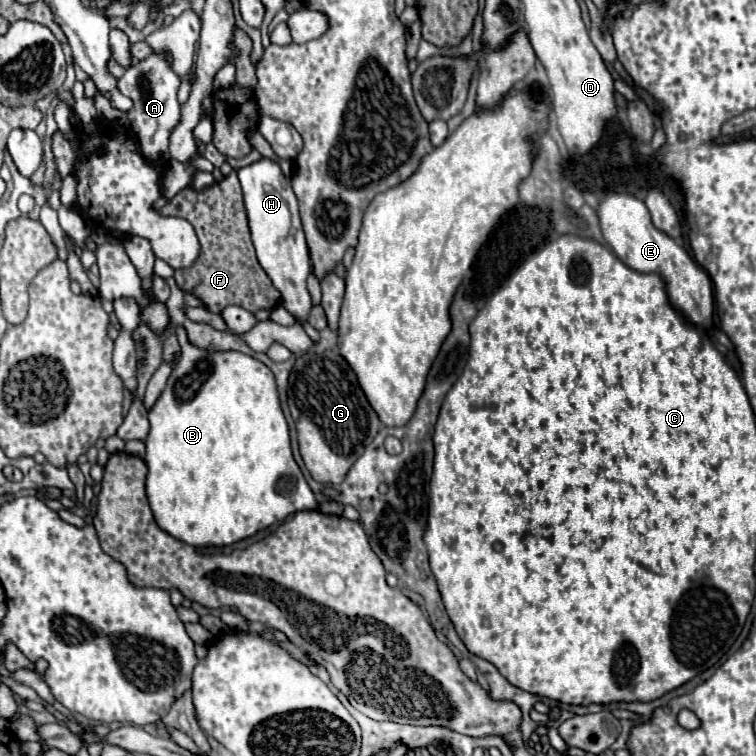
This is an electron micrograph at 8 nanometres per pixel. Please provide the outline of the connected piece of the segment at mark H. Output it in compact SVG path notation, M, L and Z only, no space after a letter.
M261 157L259 161L237 169L237 177L241 181L245 197L249 231L257 251L257 261L269 275L275 289L281 293L283 299L281 305L295 317L295 323L303 325L309 319L309 311L313 307L307 291L307 277L311 273L311 263L305 233L297 211L297 199L289 187L289 179L283 175L281 167L269 157Z

